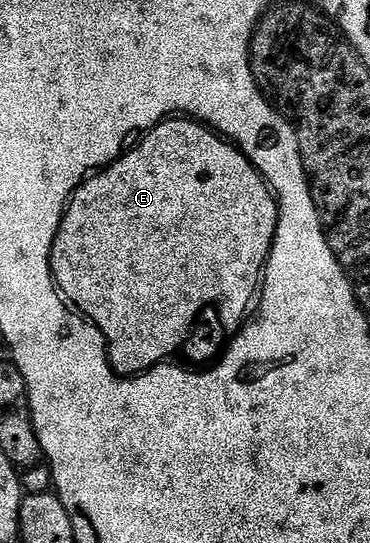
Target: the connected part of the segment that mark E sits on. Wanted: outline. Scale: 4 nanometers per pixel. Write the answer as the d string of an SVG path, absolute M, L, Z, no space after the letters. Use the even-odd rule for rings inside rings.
M171 108L171 112L163 112L155 124L139 128L139 132L135 132L135 140L127 140L127 144L123 144L123 148L119 148L111 160L103 160L103 164L86 172L83 183L71 195L71 201L67 203L61 218L51 257L51 275L55 277L55 288L67 307L78 312L91 328L95 328L95 332L99 332L99 340L103 340L103 364L107 364L111 380L119 380L119 384L147 380L157 366L171 368L171 372L183 372L183 376L211 376L211 372L219 372L219 368L223 368L223 360L227 360L229 349L239 344L239 336L243 336L247 328L255 328L255 324L259 324L259 316L263 316L263 300L267 300L267 276L271 276L271 260L275 260L278 221L277 189L275 184L271 184L271 176L267 176L267 172L263 172L263 168L251 160L251 152L247 152L247 148L243 148L243 144L239 144L231 132L223 132L219 124L211 124L207 116L191 112L191 108ZM245 300L253 310L243 314L239 322L239 302L243 304Z

